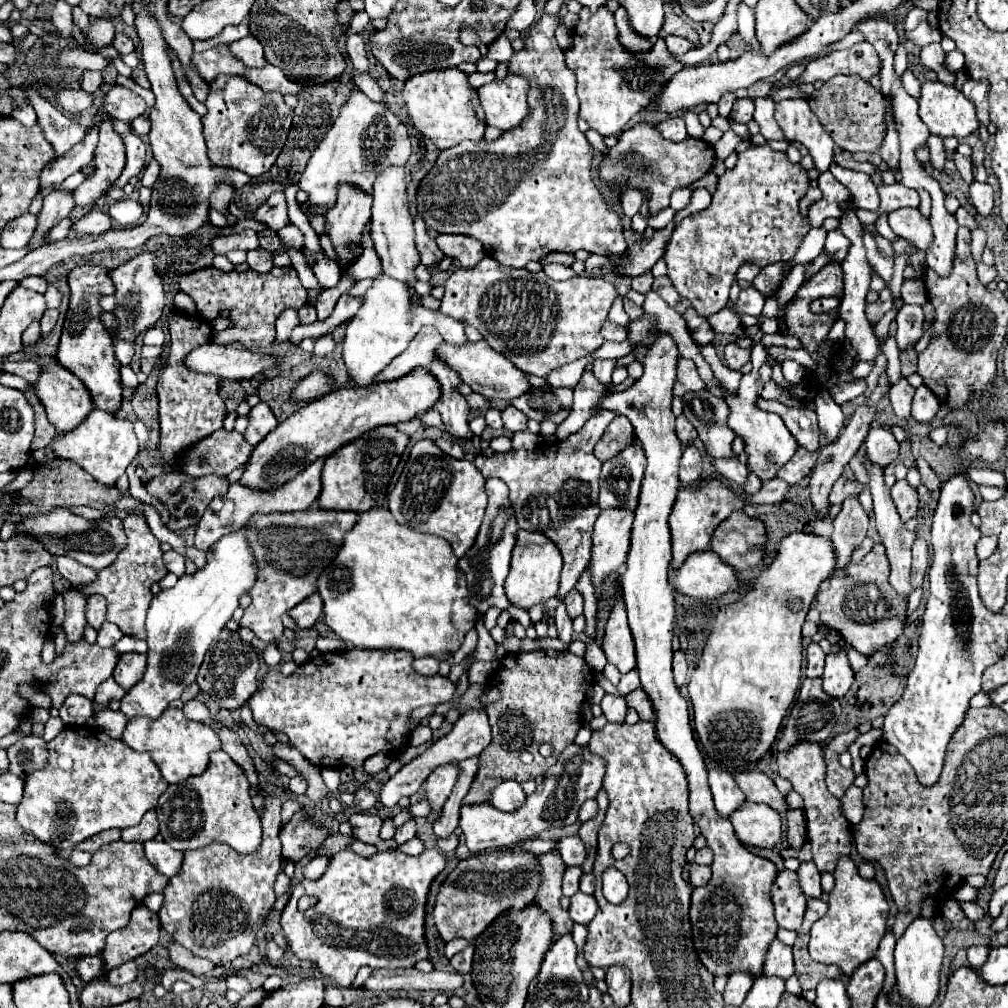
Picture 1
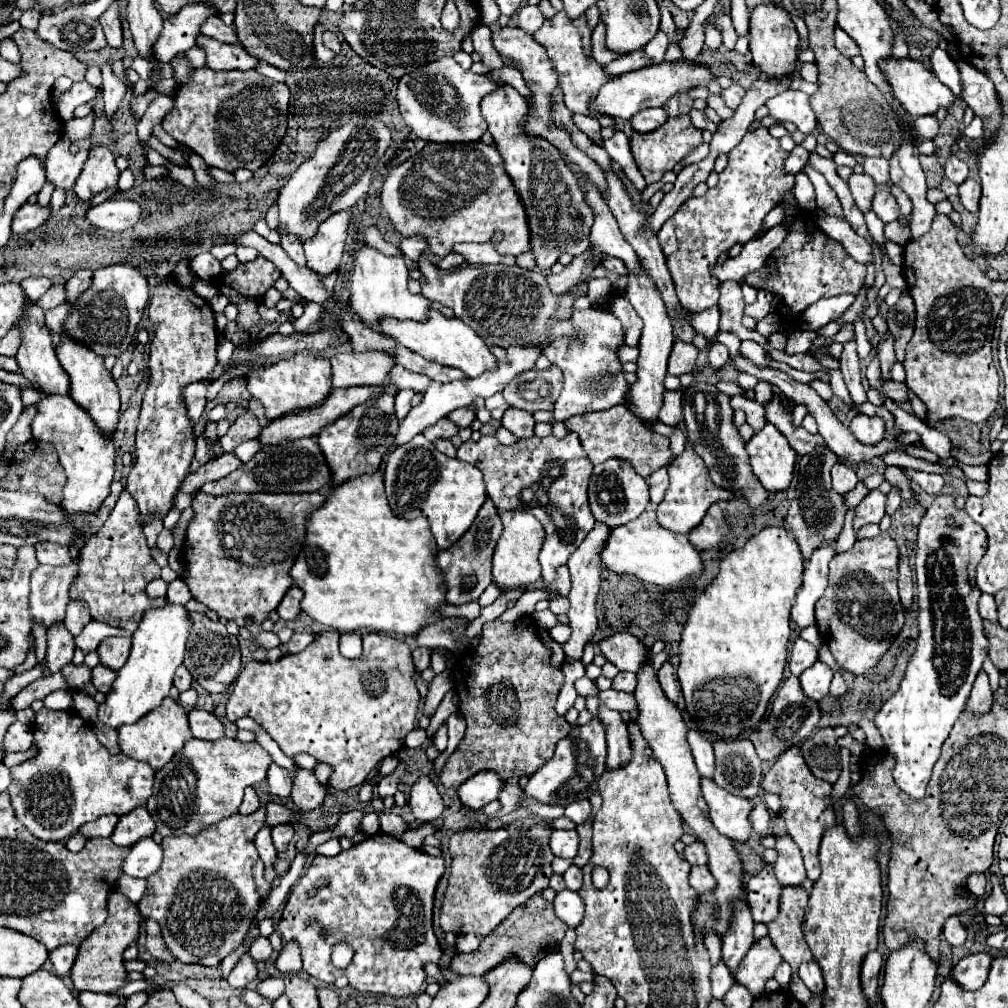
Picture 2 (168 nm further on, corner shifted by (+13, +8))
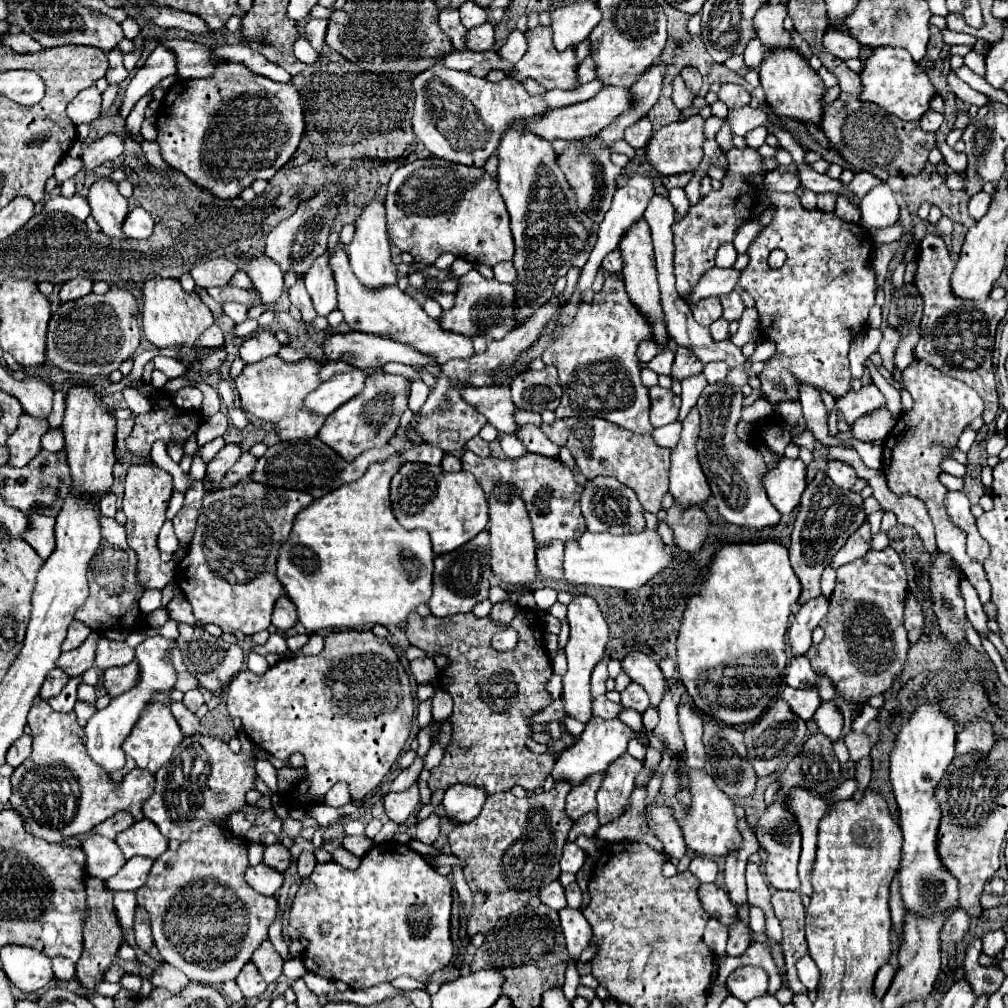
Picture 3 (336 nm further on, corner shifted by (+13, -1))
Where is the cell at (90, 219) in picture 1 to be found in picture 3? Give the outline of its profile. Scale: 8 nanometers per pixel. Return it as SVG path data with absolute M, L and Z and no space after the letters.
M136 207L126 215L126 219L122 223L122 233L130 239L146 239L146 237L150 237L152 227L154 227L154 221L152 221L150 213L142 207Z

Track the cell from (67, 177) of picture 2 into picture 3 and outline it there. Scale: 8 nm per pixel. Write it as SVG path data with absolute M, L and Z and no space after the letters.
M120 135L100 137L100 139L96 139L90 147L86 147L84 153L80 155L80 159L82 159L82 169L84 169L84 171L92 171L92 169L96 169L98 165L116 159L122 151L124 151L124 145L122 145Z

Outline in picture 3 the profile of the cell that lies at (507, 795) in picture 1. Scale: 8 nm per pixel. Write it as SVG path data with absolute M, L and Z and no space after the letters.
M452 785L446 791L442 805L450 817L454 817L462 823L468 823L480 815L486 797L488 797L488 793L482 787Z

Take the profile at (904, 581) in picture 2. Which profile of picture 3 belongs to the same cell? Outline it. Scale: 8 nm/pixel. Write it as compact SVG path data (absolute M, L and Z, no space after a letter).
M910 591L906 593L906 603L904 603L904 625L906 625L906 631L908 631L910 643L916 643L918 637L922 635L924 617L922 617L922 609L920 609L916 597Z

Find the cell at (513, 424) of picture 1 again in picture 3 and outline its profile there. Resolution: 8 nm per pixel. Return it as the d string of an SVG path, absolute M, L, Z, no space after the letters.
M518 425L514 435L522 441L522 445L530 453L538 453L538 455L546 455L546 457L558 457L560 447L554 445L552 441L548 441L548 437L542 433L540 427L536 427L536 425Z

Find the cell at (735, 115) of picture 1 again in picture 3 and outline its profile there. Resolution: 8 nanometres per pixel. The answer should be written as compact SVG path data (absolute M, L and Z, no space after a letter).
M728 83L728 85L722 85L722 87L720 87L718 99L720 99L722 103L726 103L728 109L732 111L732 109L738 109L738 107L746 107L752 97L750 97L750 93L748 93L742 85L732 85L732 83Z

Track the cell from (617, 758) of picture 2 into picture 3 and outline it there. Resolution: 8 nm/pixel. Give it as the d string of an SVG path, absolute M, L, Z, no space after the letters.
M628 751L610 763L608 773L602 779L598 789L598 819L600 825L606 825L624 813L624 805L634 789L634 781L642 769L642 761L632 757Z

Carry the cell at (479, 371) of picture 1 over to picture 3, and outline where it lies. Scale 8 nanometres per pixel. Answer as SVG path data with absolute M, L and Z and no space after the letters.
M342 243L334 251L330 251L330 267L334 271L336 287L338 287L338 309L344 313L344 321L348 323L350 329L360 331L360 333L370 333L378 335L384 339L394 339L400 341L428 357L434 359L436 365L444 365L452 359L470 359L476 351L472 347L472 339L464 337L460 333L452 333L440 327L440 323L424 313L418 301L414 301L410 295L402 293L398 287L388 287L388 289L378 289L372 293L370 289L364 289L358 281L356 275L352 273L348 265L348 255Z

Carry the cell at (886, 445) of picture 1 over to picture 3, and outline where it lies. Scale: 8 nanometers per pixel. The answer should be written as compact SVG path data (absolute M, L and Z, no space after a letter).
M876 409L876 413L868 413L860 417L852 425L852 437L864 443L874 443L874 441L884 441L888 433L892 431L894 421L888 409Z

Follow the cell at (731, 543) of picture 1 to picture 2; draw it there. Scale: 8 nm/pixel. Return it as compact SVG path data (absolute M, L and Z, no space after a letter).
M714 504L708 508L704 520L688 534L688 540L692 542L692 546L696 550L708 550L708 548L718 546L728 532L730 532L730 528L724 520L724 514L722 514L720 506Z

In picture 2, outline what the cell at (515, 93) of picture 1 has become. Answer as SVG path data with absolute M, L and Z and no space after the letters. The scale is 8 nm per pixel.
M502 86L488 94L480 106L482 116L488 122L488 132L494 136L496 148L504 160L504 170L508 172L516 194L520 194L524 208L528 210L528 228L532 232L530 252L534 254L536 266L540 270L548 270L562 254L584 254L590 248L594 214L584 200L576 176L570 172L560 152L548 140L542 140L542 136L530 136L526 132L526 100L512 86Z

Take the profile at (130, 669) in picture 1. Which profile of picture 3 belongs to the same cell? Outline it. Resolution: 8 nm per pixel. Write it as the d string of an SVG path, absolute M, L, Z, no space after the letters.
M106 637L100 639L96 649L96 667L110 669L110 667L122 667L134 661L134 649L130 649L124 641L110 641Z

